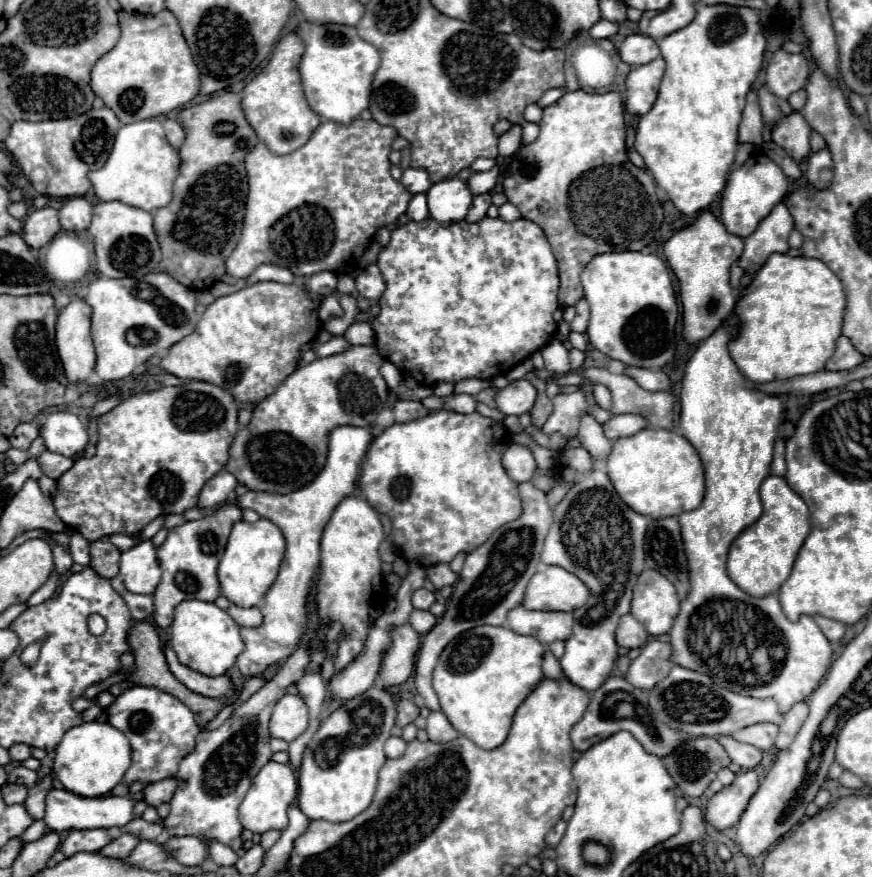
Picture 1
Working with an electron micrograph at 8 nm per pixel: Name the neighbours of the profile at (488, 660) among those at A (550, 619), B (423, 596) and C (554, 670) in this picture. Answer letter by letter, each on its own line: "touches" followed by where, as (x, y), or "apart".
A: touches (526, 635)
B: apart
C: touches (541, 663)

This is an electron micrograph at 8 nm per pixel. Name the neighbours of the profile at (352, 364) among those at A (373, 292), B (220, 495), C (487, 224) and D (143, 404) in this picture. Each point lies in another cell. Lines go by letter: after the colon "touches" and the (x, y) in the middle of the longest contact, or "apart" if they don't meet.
A: apart
B: touches (232, 475)
C: touches (379, 351)
D: touches (230, 446)

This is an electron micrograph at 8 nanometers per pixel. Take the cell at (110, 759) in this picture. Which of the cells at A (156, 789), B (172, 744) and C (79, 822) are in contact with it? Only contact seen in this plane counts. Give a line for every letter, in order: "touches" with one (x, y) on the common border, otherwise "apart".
A: apart
B: touches (127, 740)
C: touches (84, 796)

